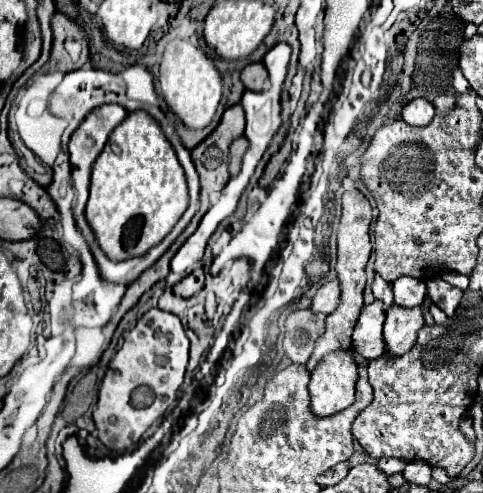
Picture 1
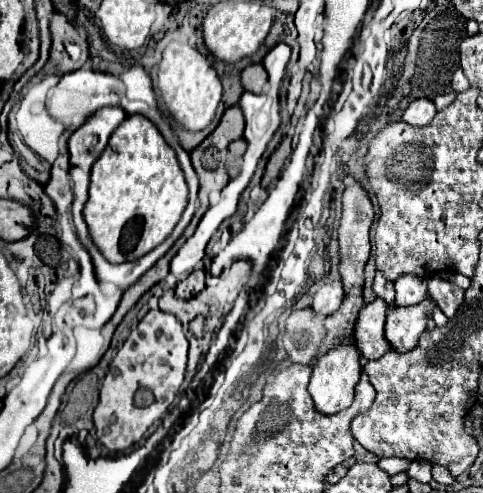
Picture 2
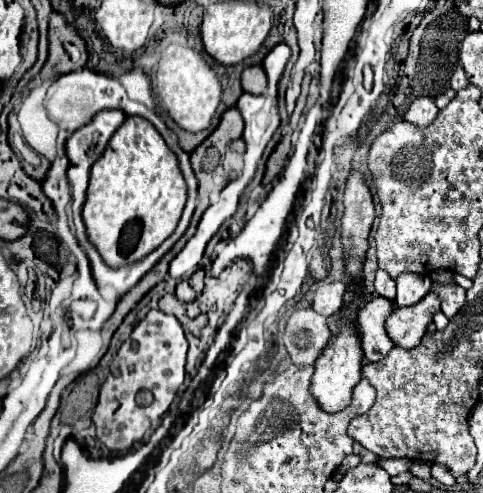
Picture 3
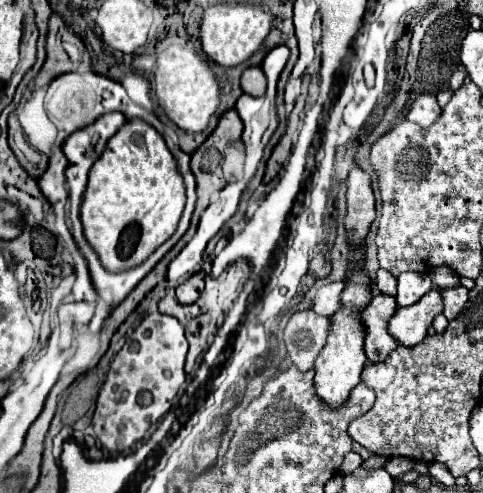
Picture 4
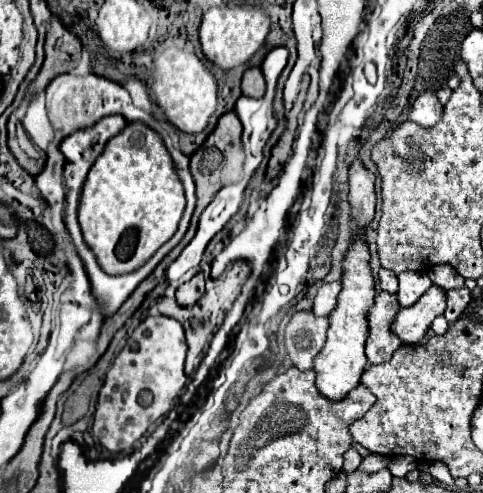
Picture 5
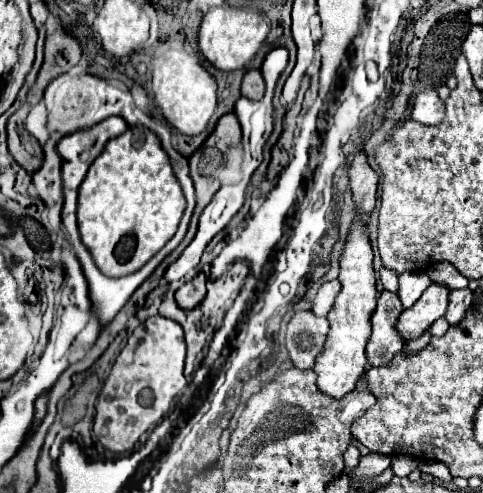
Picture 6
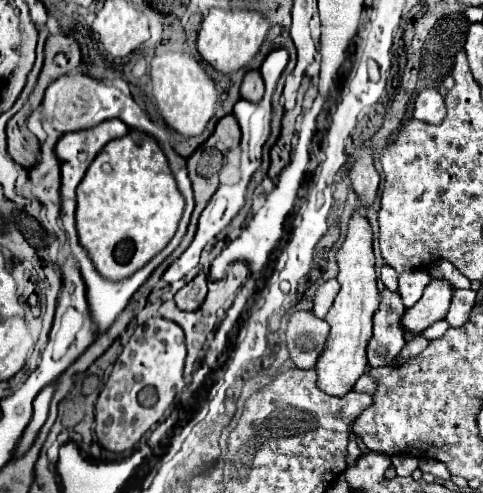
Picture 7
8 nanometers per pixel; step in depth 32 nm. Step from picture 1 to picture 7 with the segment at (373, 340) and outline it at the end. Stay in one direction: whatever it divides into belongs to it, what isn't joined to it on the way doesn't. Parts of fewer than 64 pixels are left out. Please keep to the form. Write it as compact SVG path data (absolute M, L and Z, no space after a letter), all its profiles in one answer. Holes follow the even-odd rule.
M382 290L382 302L374 314L374 336L366 350L370 366L386 366L400 354L406 344L404 328L400 324L404 310L398 292Z

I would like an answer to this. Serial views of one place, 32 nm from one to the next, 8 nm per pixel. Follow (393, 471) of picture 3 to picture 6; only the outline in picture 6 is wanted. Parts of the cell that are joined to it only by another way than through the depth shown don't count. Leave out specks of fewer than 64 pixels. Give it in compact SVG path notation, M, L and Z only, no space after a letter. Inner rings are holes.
M394 456L392 458L392 470L396 476L408 476L412 470L418 468L418 460L414 456Z

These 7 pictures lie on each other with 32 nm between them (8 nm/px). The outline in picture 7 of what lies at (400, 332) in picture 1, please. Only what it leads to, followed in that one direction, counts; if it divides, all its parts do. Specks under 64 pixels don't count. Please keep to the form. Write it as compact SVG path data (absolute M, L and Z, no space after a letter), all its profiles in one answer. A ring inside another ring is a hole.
M432 278L420 302L416 302L412 308L404 312L402 316L404 330L416 334L432 326L434 322L444 320L450 308L452 296L454 296L454 286L446 278Z

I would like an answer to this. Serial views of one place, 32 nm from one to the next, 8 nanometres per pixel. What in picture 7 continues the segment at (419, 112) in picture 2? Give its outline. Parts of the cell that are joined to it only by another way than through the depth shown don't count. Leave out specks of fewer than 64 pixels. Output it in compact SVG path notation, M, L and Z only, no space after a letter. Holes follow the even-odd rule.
M426 88L418 94L414 104L414 118L424 120L428 124L440 124L446 116L444 98L434 88Z

